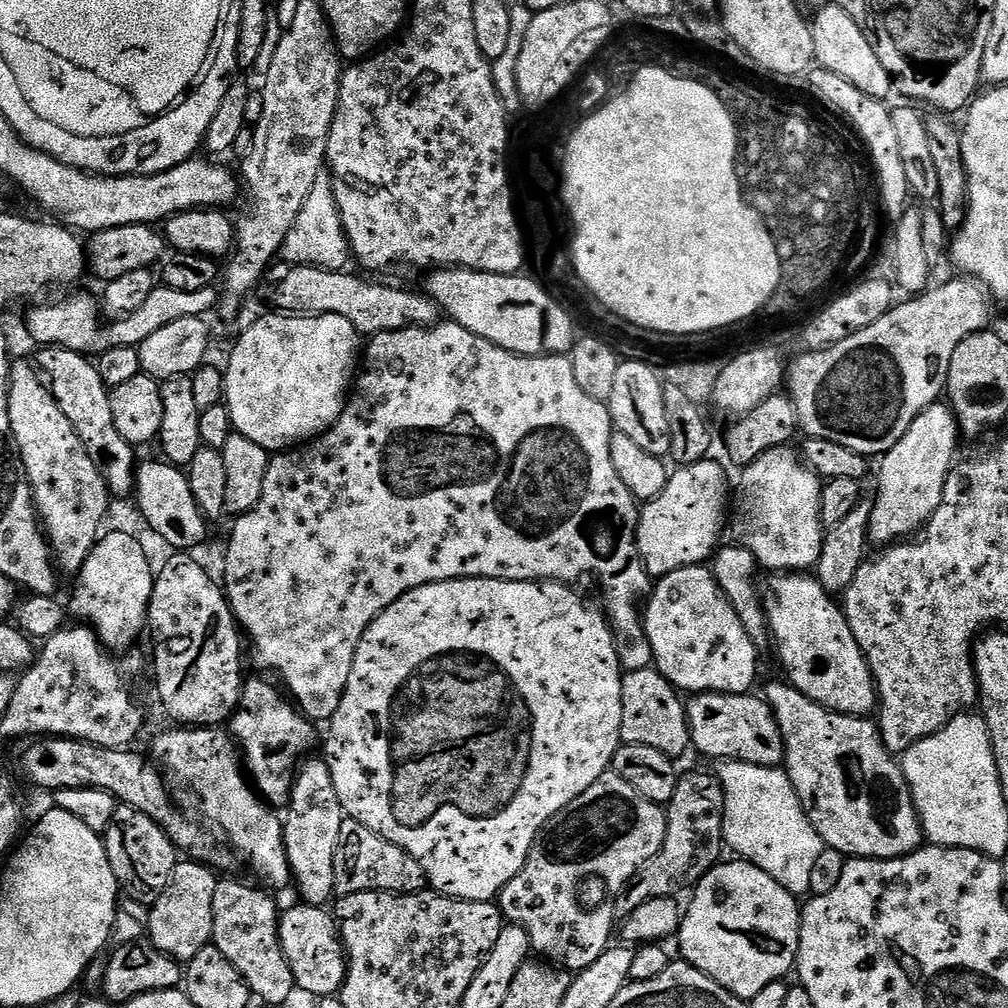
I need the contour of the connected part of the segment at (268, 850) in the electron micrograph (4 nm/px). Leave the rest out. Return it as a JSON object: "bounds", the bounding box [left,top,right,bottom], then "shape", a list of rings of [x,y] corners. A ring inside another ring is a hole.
{"bounds":[150,726,293,889],"shape":[[[172,726],[169,732],[162,733],[153,742],[150,756],[162,769],[171,791],[178,797],[179,807],[189,813],[201,812],[210,823],[217,824],[228,835],[227,843],[235,849],[238,856],[240,851],[241,858],[252,867],[252,872],[261,880],[257,880],[261,885],[272,889],[284,888],[287,884],[289,887],[293,883],[292,867],[284,845],[284,826],[281,817],[276,817],[279,815],[254,791],[242,767],[242,753],[236,741],[223,727]]]}

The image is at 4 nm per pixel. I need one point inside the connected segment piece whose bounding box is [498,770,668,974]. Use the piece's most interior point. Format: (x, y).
(565, 896)

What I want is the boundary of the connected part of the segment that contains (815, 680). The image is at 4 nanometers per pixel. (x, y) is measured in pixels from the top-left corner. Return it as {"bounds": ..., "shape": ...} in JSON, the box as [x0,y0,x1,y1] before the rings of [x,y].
{"bounds":[764,572,878,718],"shape":[[[789,572],[787,574],[776,574],[771,577],[772,581],[767,581],[767,592],[764,597],[764,605],[768,611],[769,631],[774,643],[776,644],[776,652],[780,655],[780,664],[784,667],[787,683],[791,684],[802,694],[806,694],[806,698],[810,698],[814,703],[820,704],[824,708],[829,708],[831,712],[837,712],[843,716],[858,716],[861,718],[868,718],[877,711],[878,701],[876,699],[876,683],[872,677],[870,666],[866,662],[866,658],[862,654],[862,650],[858,646],[858,638],[854,638],[854,630],[850,630],[850,622],[844,617],[844,609],[839,603],[834,601],[833,593],[826,591],[812,574],[801,574],[799,572]]]}

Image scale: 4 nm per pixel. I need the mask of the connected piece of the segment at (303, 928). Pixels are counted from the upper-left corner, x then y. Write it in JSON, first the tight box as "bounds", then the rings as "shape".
{"bounds":[280,902,348,998],"shape":[[[296,902],[293,908],[285,907],[280,913],[280,941],[301,993],[309,992],[315,998],[339,993],[348,977],[348,957],[340,938],[340,925],[327,907],[315,908],[303,902]]]}

